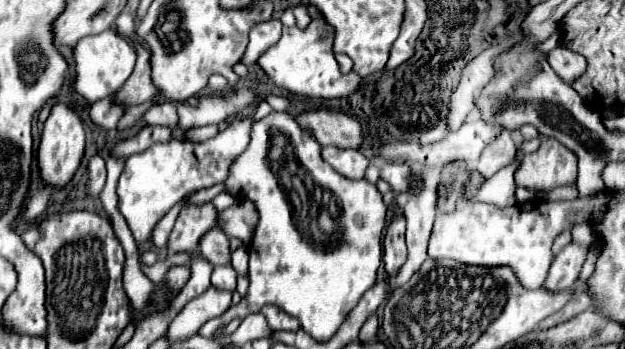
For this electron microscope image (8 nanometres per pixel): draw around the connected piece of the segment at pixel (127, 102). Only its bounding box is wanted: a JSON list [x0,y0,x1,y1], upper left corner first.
[113,43,159,109]

